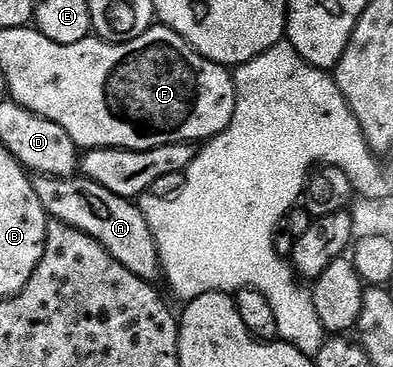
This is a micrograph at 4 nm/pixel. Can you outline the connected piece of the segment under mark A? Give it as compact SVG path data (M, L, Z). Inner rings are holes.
M37 174L32 183L49 219L78 228L78 232L86 232L86 236L98 240L98 244L102 244L122 268L134 272L134 276L150 283L161 277L160 257L150 224L146 224L146 216L133 199L118 196L83 176L47 178L45 174Z

